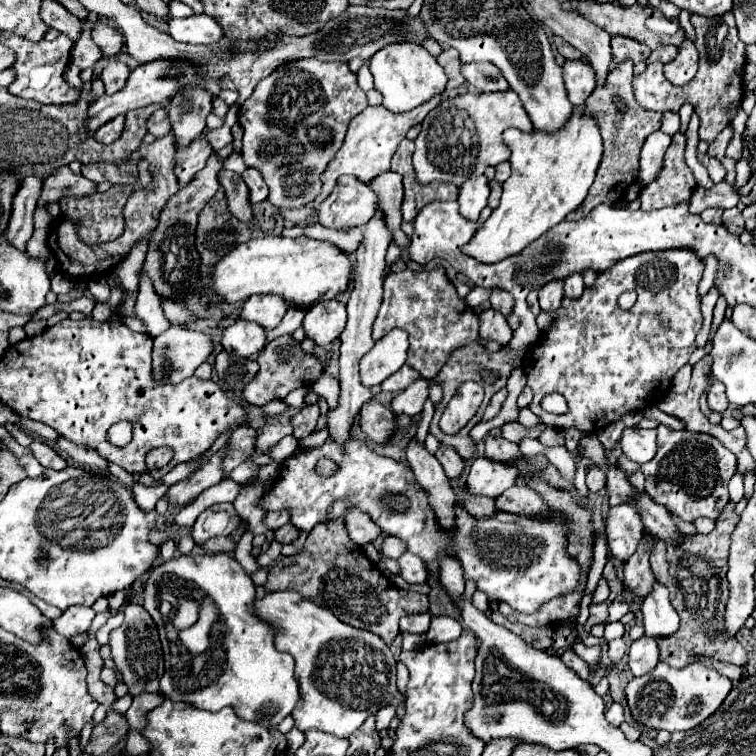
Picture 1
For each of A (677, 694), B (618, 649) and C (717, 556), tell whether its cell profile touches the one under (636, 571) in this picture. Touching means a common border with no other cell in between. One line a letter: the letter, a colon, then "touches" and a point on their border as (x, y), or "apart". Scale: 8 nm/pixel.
A: apart
B: apart
C: touches (648, 557)

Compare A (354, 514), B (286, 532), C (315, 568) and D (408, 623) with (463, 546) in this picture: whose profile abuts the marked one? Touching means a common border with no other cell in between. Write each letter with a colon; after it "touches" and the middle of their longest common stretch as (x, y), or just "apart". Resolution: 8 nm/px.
A: touches (367, 513)
B: touches (294, 525)
C: touches (322, 521)
D: apart

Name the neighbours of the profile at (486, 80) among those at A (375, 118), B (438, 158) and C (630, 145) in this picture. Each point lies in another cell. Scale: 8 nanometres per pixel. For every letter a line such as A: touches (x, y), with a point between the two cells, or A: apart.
A: apart
B: touches (490, 91)
C: apart

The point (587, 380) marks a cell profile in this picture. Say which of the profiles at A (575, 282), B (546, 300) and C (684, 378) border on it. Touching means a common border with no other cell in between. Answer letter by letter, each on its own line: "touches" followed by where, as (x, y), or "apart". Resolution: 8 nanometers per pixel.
A: touches (575, 297)
B: touches (559, 306)
C: touches (675, 373)

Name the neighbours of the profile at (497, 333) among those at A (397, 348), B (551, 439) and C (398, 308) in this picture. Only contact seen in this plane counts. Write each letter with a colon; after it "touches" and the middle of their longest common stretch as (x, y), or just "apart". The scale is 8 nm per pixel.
A: apart
B: apart
C: touches (478, 327)

